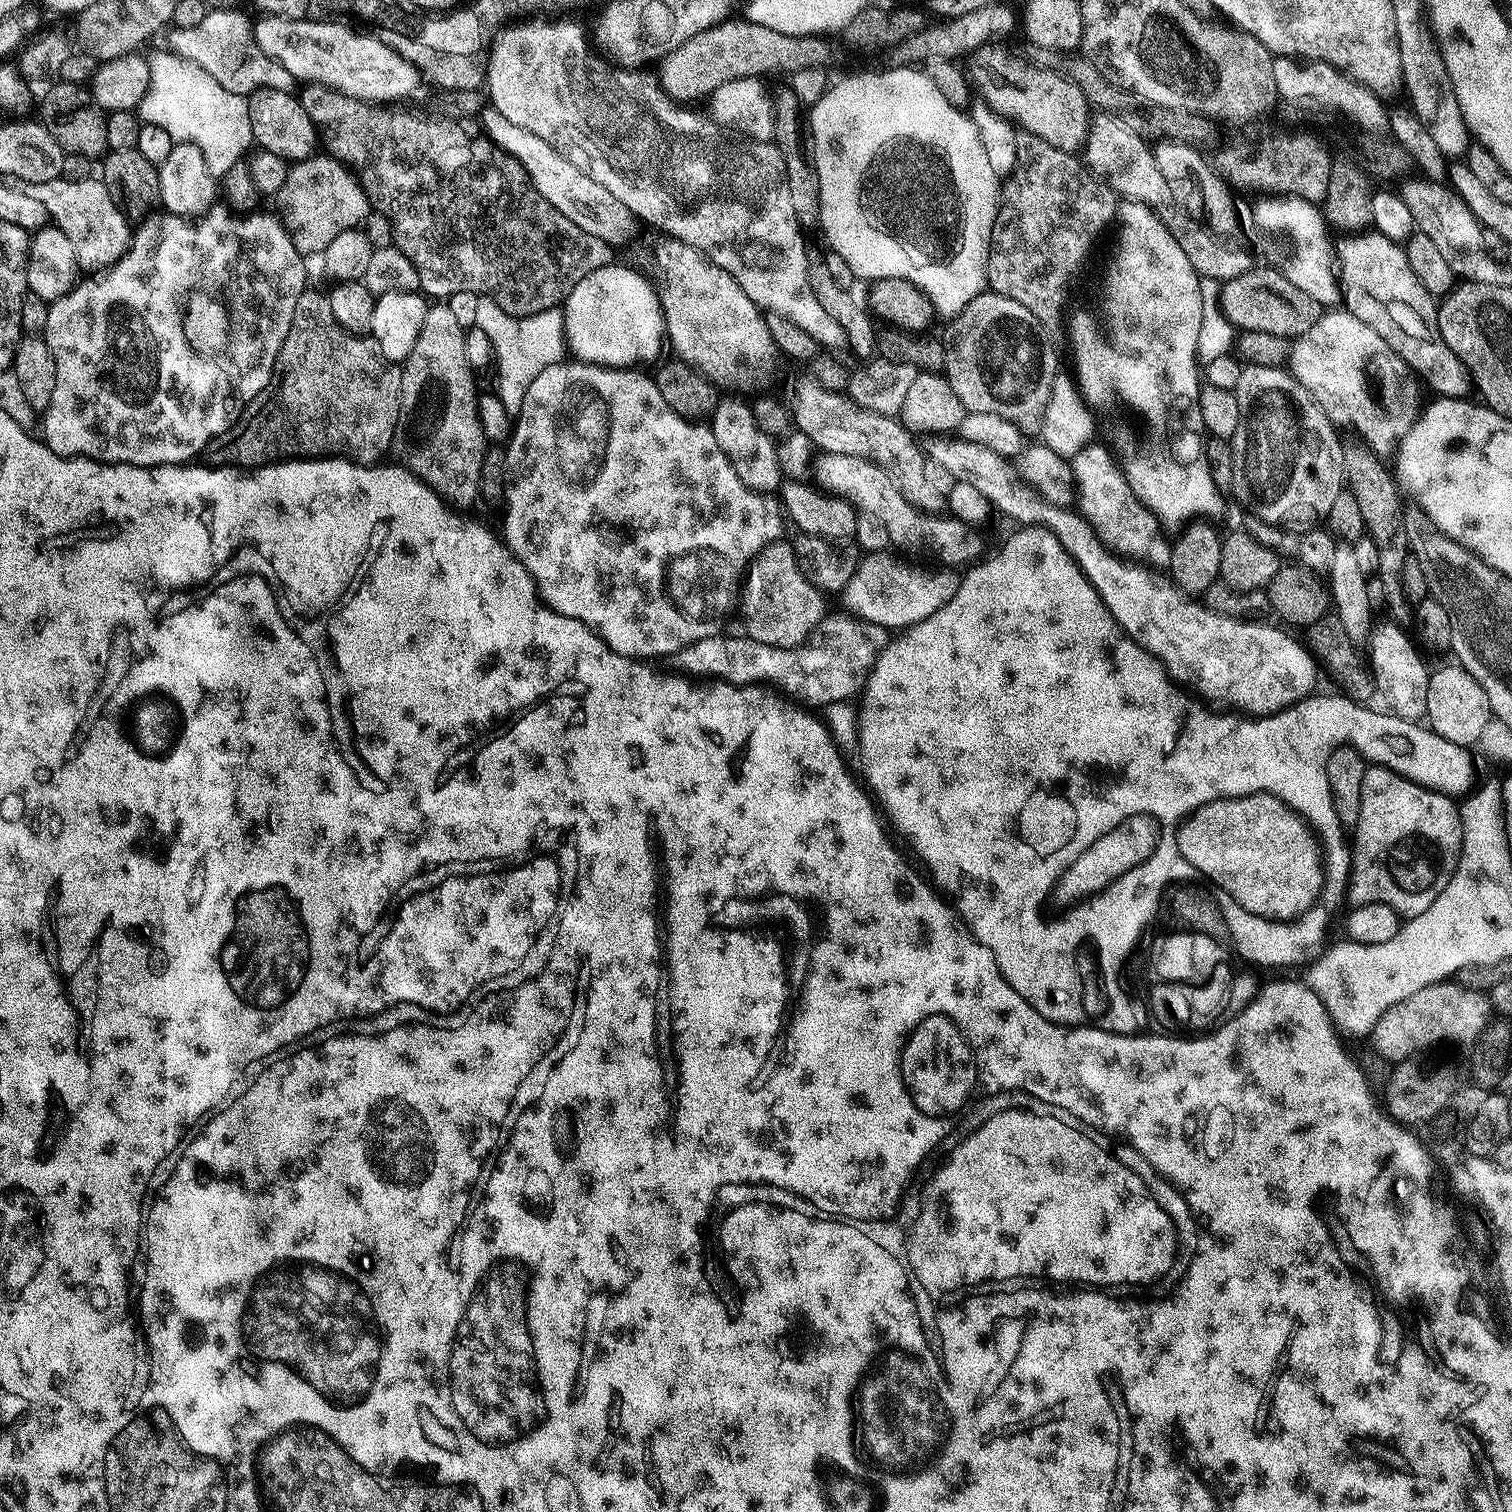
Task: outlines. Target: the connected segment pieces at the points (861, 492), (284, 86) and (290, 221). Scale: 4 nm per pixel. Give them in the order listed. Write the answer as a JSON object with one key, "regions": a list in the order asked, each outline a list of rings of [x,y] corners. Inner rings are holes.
{"regions":[[[[820,452],[814,460],[814,476],[816,472],[815,483],[819,485],[823,491],[830,496],[840,496],[843,500],[848,500],[861,513],[864,512],[868,516],[873,516],[875,523],[888,531],[890,534],[891,547],[899,550],[904,554],[911,554],[916,558],[924,558],[920,556],[937,556],[939,563],[944,566],[960,566],[956,564],[971,565],[977,559],[975,557],[980,552],[980,536],[975,527],[971,524],[964,524],[955,518],[944,519],[938,514],[929,514],[916,509],[910,502],[906,502],[906,498],[902,494],[902,490],[898,490],[898,486],[890,478],[890,474],[886,474],[886,470],[882,470],[874,462],[870,462],[866,458],[858,458],[850,454],[834,454],[833,452]]],[[[235,7],[210,10],[206,18],[198,22],[198,26],[173,27],[167,33],[171,51],[206,70],[206,74],[210,74],[210,78],[214,78],[222,90],[230,90],[230,94],[247,98],[260,88],[289,91],[294,84],[290,70],[283,68],[276,60],[271,60],[260,49],[253,21],[248,21],[246,13],[236,11]]],[[[313,154],[307,156],[307,158],[304,160],[295,161],[295,163],[293,163],[291,167],[289,167],[288,173],[286,174],[286,182],[282,182],[282,190],[276,193],[274,200],[275,203],[280,203],[278,215],[281,224],[283,224],[284,229],[286,229],[286,231],[288,231],[288,233],[290,234],[290,238],[294,242],[294,246],[299,250],[301,256],[305,258],[311,258],[311,256],[314,255],[315,252],[316,255],[323,253],[324,248],[326,246],[330,246],[330,242],[334,242],[334,238],[338,238],[338,234],[359,229],[370,215],[370,205],[368,199],[366,198],[364,189],[361,188],[357,177],[353,175],[353,173],[349,171],[349,169],[345,167],[345,165],[341,164],[339,160],[335,160],[335,158],[327,154]]]]}

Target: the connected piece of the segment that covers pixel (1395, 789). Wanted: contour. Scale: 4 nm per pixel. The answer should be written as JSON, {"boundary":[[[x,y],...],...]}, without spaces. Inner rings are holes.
{"boundary":[[[1368,766],[1362,778],[1362,814],[1354,829],[1356,841],[1351,841],[1352,866],[1348,873],[1346,900],[1349,905],[1385,904],[1401,918],[1411,918],[1430,910],[1430,906],[1452,881],[1456,861],[1462,850],[1462,822],[1457,801],[1440,792],[1431,792],[1419,782],[1408,780],[1389,768]]]}

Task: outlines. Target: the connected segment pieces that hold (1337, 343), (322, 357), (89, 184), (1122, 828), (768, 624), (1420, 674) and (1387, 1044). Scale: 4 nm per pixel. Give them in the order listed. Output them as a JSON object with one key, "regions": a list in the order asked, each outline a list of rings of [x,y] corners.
{"regions":[[[[1347,310],[1325,311],[1318,322],[1314,322],[1314,326],[1306,330],[1306,334],[1295,337],[1290,344],[1287,367],[1295,380],[1306,386],[1306,390],[1316,399],[1320,409],[1330,417],[1333,424],[1343,426],[1352,422],[1361,432],[1359,435],[1363,441],[1377,454],[1390,451],[1396,443],[1399,445],[1417,419],[1418,408],[1416,410],[1412,405],[1412,392],[1408,389],[1410,369],[1404,364],[1402,357],[1392,352],[1381,335]]],[[[306,290],[301,294],[298,298],[298,306],[294,310],[294,318],[292,319],[292,329],[288,331],[286,334],[286,342],[282,342],[282,350],[278,354],[278,358],[276,359],[276,370],[275,375],[278,377],[273,379],[272,383],[267,384],[266,387],[263,388],[260,393],[256,395],[256,397],[248,403],[246,407],[244,407],[242,418],[237,420],[232,427],[226,429],[224,433],[220,436],[215,436],[214,439],[208,444],[206,449],[206,457],[208,456],[207,463],[212,466],[231,466],[234,468],[239,468],[241,470],[251,470],[254,468],[263,468],[265,464],[274,464],[277,462],[283,462],[285,460],[303,460],[305,458],[344,458],[351,460],[353,464],[362,464],[365,466],[372,466],[377,463],[376,460],[380,455],[385,451],[386,453],[391,449],[393,440],[396,439],[396,429],[400,427],[400,402],[404,399],[404,395],[402,394],[402,374],[404,373],[403,367],[395,360],[388,360],[386,358],[386,354],[382,354],[382,346],[378,346],[378,342],[373,340],[371,335],[366,336],[354,336],[352,333],[348,332],[336,321],[334,318],[334,310],[330,310],[330,302],[328,301],[327,295],[322,291],[320,292],[312,292],[312,290]]],[[[58,179],[41,184],[20,184],[19,190],[29,198],[42,202],[55,227],[60,228],[62,234],[66,234],[66,238],[70,238],[70,246],[74,246],[76,262],[81,273],[103,273],[106,266],[117,264],[126,255],[132,242],[133,229],[128,228],[128,220],[124,217],[125,209],[116,197],[110,194],[103,179]]],[[[1131,816],[1126,818],[1126,822],[1114,826],[1114,830],[1110,830],[1110,834],[1098,838],[1098,842],[1094,842],[1094,846],[1090,846],[1090,850],[1083,852],[1077,861],[1061,874],[1054,889],[1055,903],[1072,906],[1085,898],[1099,895],[1115,880],[1122,878],[1122,874],[1126,874],[1142,862],[1146,862],[1152,851],[1156,849],[1157,839],[1158,821],[1154,817]]],[[[784,543],[767,544],[748,566],[748,571],[742,581],[743,631],[753,640],[775,648],[798,648],[816,631],[820,621],[826,615],[826,609],[824,609],[824,600],[820,597],[823,596],[821,589],[815,588],[802,574],[797,549]]],[[[1377,623],[1372,630],[1370,637],[1372,679],[1376,681],[1379,699],[1382,698],[1388,703],[1386,708],[1391,715],[1400,716],[1404,720],[1420,722],[1426,717],[1426,690],[1428,689],[1430,668],[1424,665],[1423,658],[1425,659],[1425,657],[1422,655],[1421,649],[1414,643],[1413,637],[1409,633],[1408,637],[1399,628],[1401,626],[1399,623],[1389,623]]],[[[1455,982],[1431,984],[1418,994],[1392,1004],[1378,1018],[1370,1033],[1372,1048],[1387,1062],[1399,1062],[1419,1057],[1419,1052],[1439,1044],[1471,1046],[1490,1023],[1490,1000],[1485,993],[1461,988]]]]}

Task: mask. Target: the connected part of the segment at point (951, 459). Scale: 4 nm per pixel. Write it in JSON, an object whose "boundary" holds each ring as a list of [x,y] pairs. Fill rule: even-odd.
{"boundary":[[[936,438],[932,442],[932,445],[927,445],[927,455],[946,470],[950,470],[950,474],[954,474],[956,481],[974,486],[974,490],[978,490],[993,505],[1000,504],[1001,510],[1010,519],[1017,520],[1017,525],[1045,526],[1052,529],[1062,542],[1064,549],[1075,558],[1076,567],[1080,568],[1084,572],[1084,577],[1096,587],[1102,602],[1108,607],[1113,618],[1120,623],[1125,636],[1135,642],[1136,647],[1145,648],[1155,660],[1160,661],[1161,666],[1168,671],[1168,675],[1177,684],[1187,686],[1201,701],[1211,702],[1213,705],[1229,704],[1232,707],[1229,709],[1237,713],[1261,718],[1273,716],[1276,712],[1290,708],[1300,700],[1313,695],[1315,688],[1312,687],[1316,684],[1316,672],[1318,673],[1317,661],[1301,641],[1299,644],[1294,637],[1287,636],[1283,632],[1285,631],[1283,627],[1275,628],[1272,624],[1264,624],[1268,622],[1249,622],[1247,619],[1237,618],[1231,614],[1211,612],[1203,603],[1195,602],[1185,596],[1167,579],[1164,581],[1151,576],[1148,573],[1151,571],[1147,567],[1136,562],[1129,562],[1109,552],[1096,539],[1079,511],[1047,504],[1033,488],[1029,488],[1021,480],[1019,471],[1013,465],[1012,468],[1008,465],[1011,464],[1009,457],[994,454],[994,450],[986,450],[985,447],[980,447],[963,438]]]}

